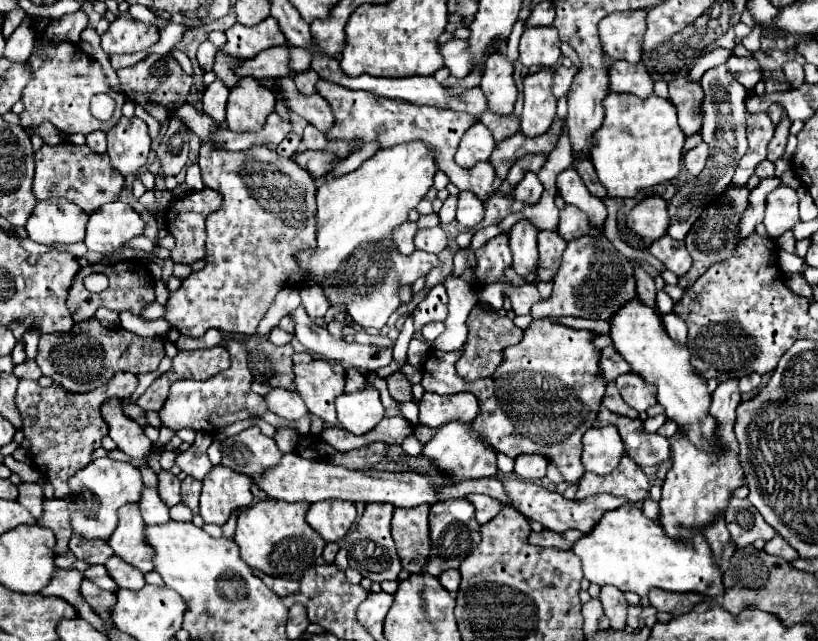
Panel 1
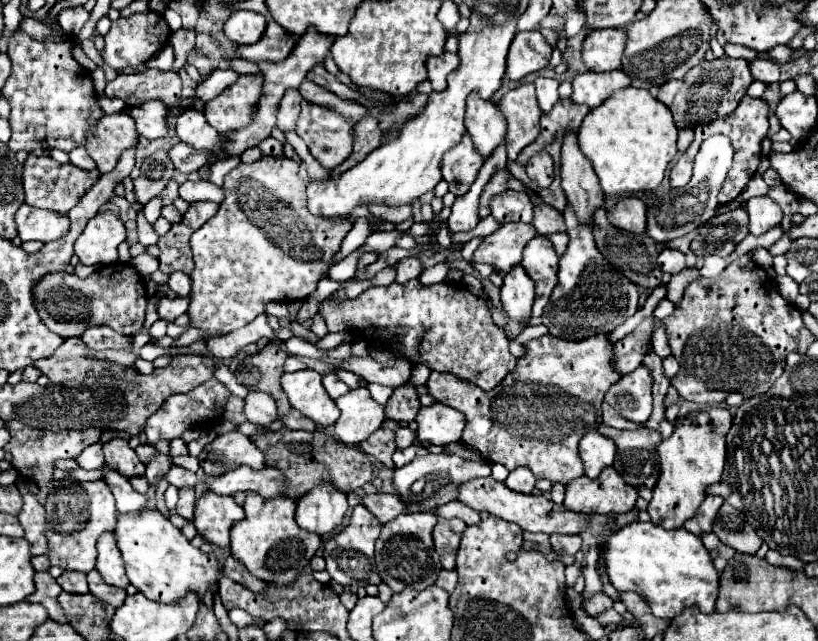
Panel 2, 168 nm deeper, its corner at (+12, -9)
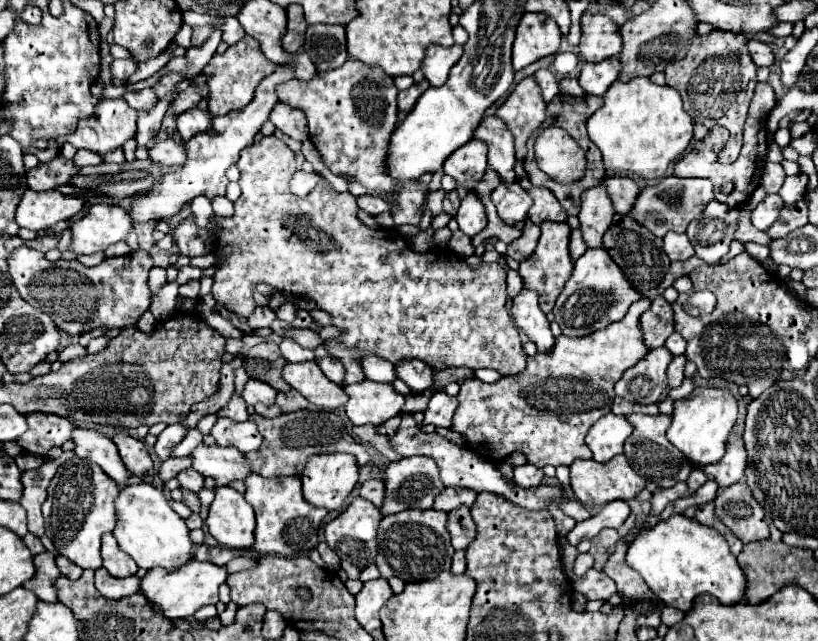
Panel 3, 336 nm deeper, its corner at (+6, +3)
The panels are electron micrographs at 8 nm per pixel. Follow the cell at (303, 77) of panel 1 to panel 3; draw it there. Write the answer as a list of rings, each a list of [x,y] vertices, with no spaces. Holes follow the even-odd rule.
[[[276,104],[274,110],[270,112],[270,122],[284,132],[286,136],[290,136],[292,140],[304,142],[308,138],[308,126],[306,126],[306,116],[302,110],[286,106],[286,104]]]

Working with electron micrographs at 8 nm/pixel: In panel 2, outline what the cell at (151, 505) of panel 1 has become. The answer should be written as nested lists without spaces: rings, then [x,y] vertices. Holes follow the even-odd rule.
[[[104,468],[104,480],[116,498],[120,514],[138,514],[140,510],[146,510],[146,496],[136,492],[130,486],[128,478],[124,478],[122,474],[116,474],[114,470]]]

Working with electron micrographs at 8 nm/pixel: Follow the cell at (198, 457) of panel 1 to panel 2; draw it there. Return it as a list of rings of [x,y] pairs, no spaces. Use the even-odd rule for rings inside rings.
[[[172,466],[170,472],[164,476],[170,484],[174,484],[176,488],[184,488],[184,486],[190,486],[194,488],[198,484],[198,478],[194,472],[190,470],[184,470],[184,468],[178,468],[178,466]]]

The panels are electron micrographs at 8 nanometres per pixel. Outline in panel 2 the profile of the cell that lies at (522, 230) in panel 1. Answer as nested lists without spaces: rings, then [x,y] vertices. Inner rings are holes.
[[[520,264],[512,266],[512,270],[504,276],[500,292],[502,308],[506,310],[506,314],[520,326],[524,326],[530,318],[530,308],[534,302],[534,282],[532,278],[528,278],[526,270]]]

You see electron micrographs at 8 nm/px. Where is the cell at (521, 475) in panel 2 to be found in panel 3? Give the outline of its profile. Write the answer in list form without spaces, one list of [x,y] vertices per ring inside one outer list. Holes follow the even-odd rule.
[[[524,464],[514,468],[514,482],[522,488],[534,488],[540,486],[544,480],[544,472],[540,468],[536,468],[534,464]]]

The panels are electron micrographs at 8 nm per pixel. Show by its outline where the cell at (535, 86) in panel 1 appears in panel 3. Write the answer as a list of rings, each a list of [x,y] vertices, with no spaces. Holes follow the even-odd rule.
[[[532,76],[524,78],[506,102],[496,110],[496,116],[506,122],[508,130],[516,138],[516,158],[526,158],[526,142],[534,130],[544,122],[546,102],[542,100],[540,88]]]

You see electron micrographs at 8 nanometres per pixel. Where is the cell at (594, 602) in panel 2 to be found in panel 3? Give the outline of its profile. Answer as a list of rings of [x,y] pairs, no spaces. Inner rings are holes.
[[[588,570],[582,578],[572,578],[574,588],[586,598],[586,600],[608,600],[612,594],[616,594],[614,580],[608,578],[600,570]]]

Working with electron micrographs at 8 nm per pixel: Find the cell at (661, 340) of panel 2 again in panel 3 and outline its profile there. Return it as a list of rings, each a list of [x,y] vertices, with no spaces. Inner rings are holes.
[[[674,332],[674,334],[666,340],[666,348],[672,352],[672,356],[680,356],[680,354],[684,354],[684,350],[686,350],[686,340],[684,340],[678,332]]]

